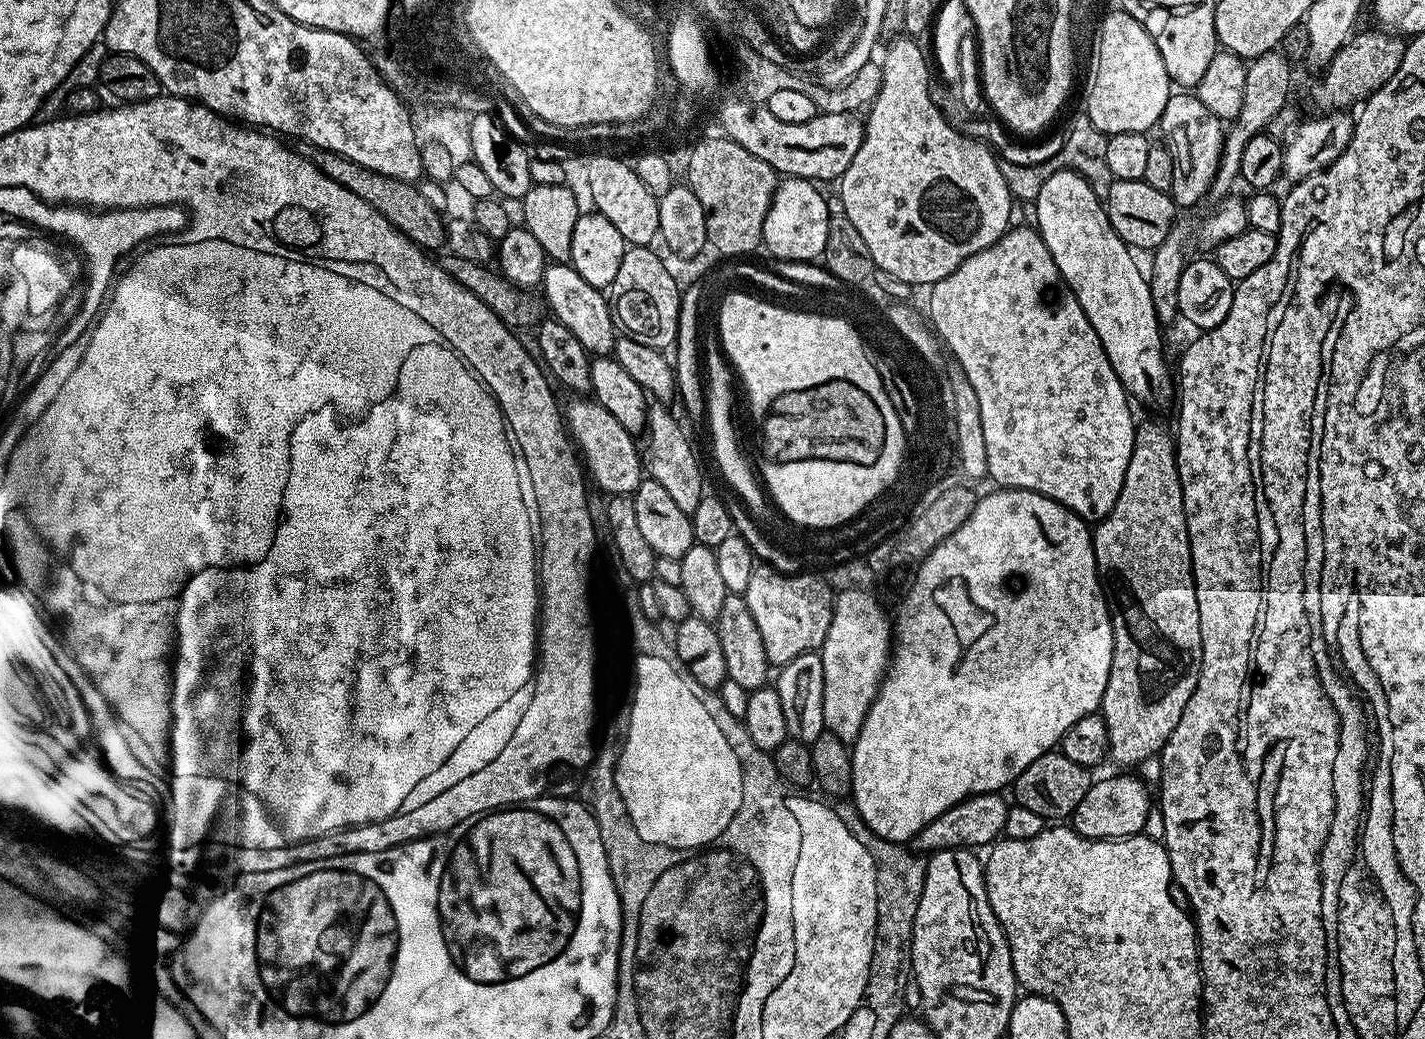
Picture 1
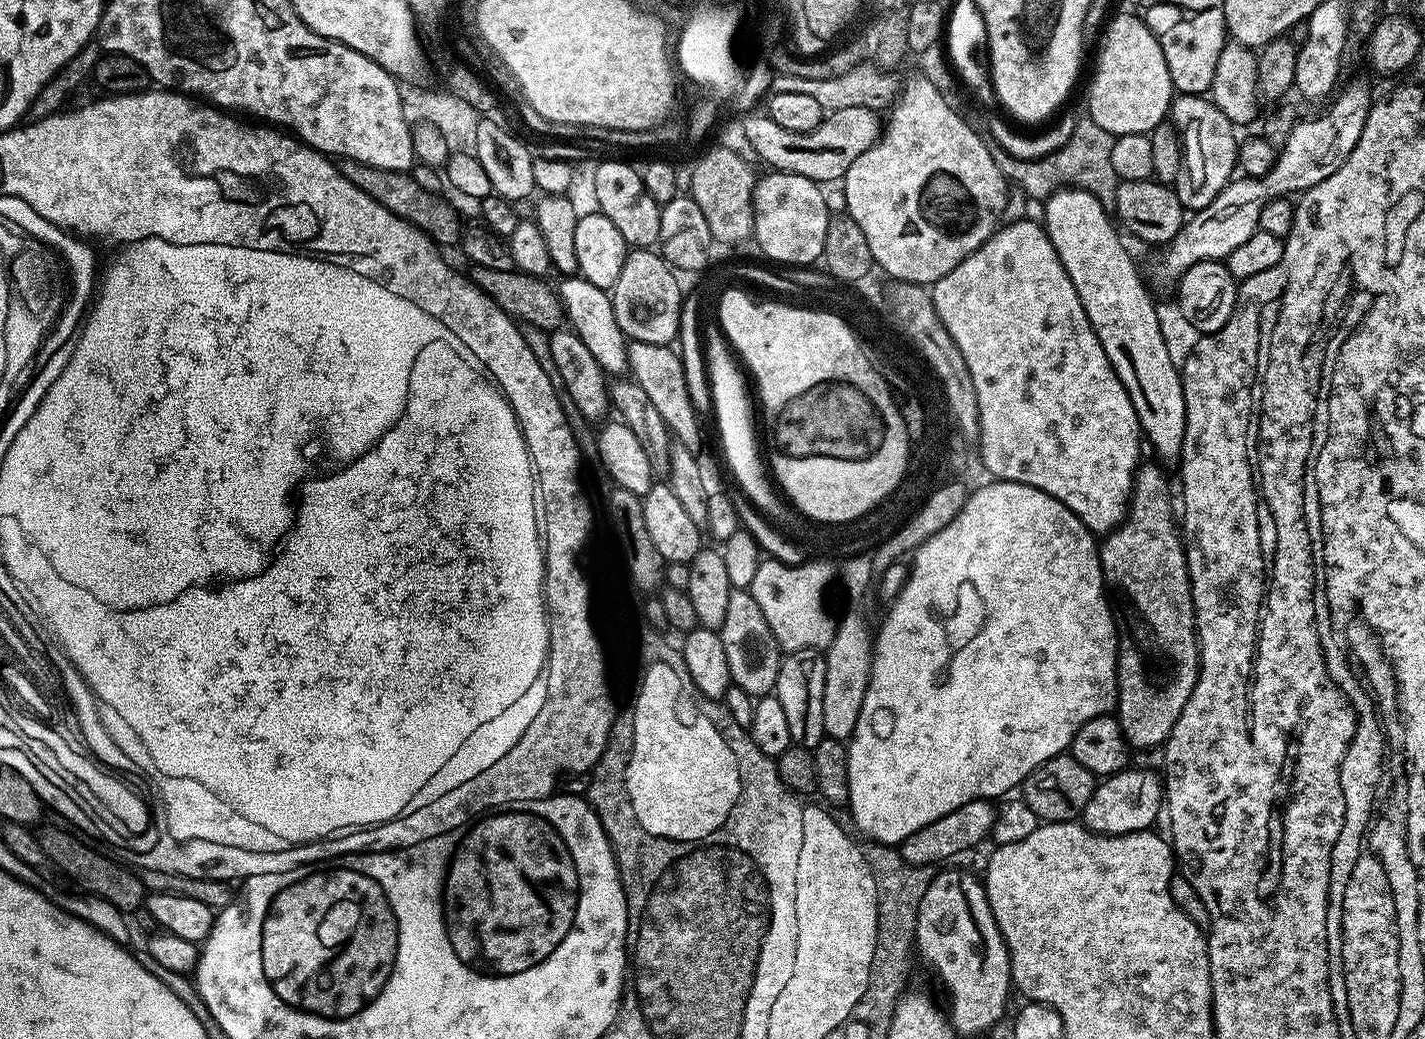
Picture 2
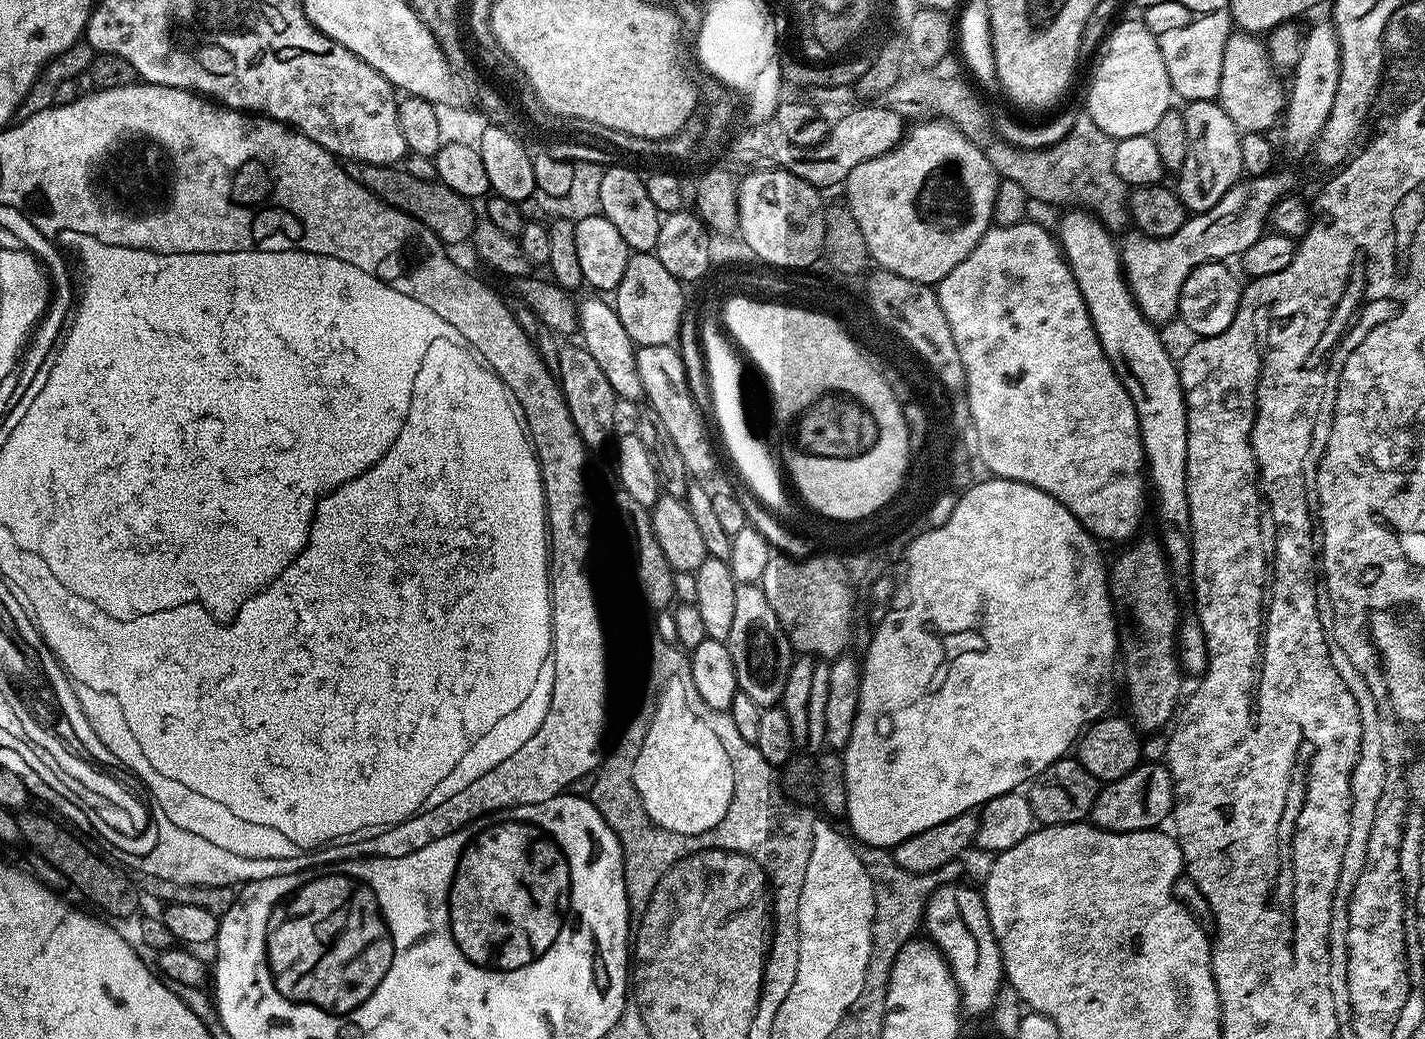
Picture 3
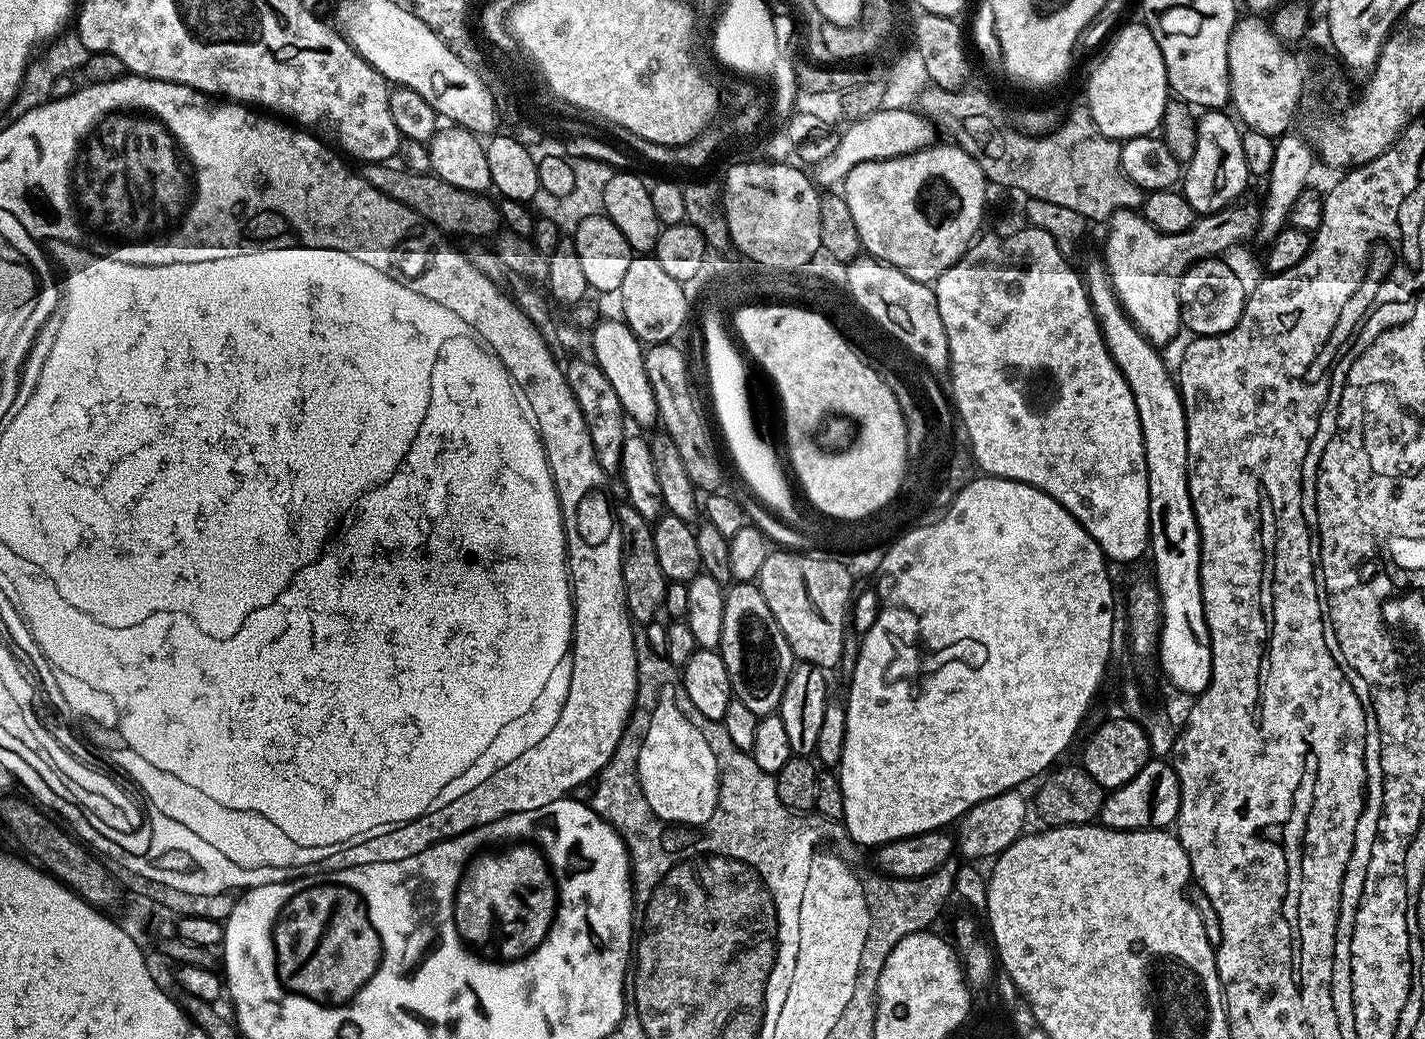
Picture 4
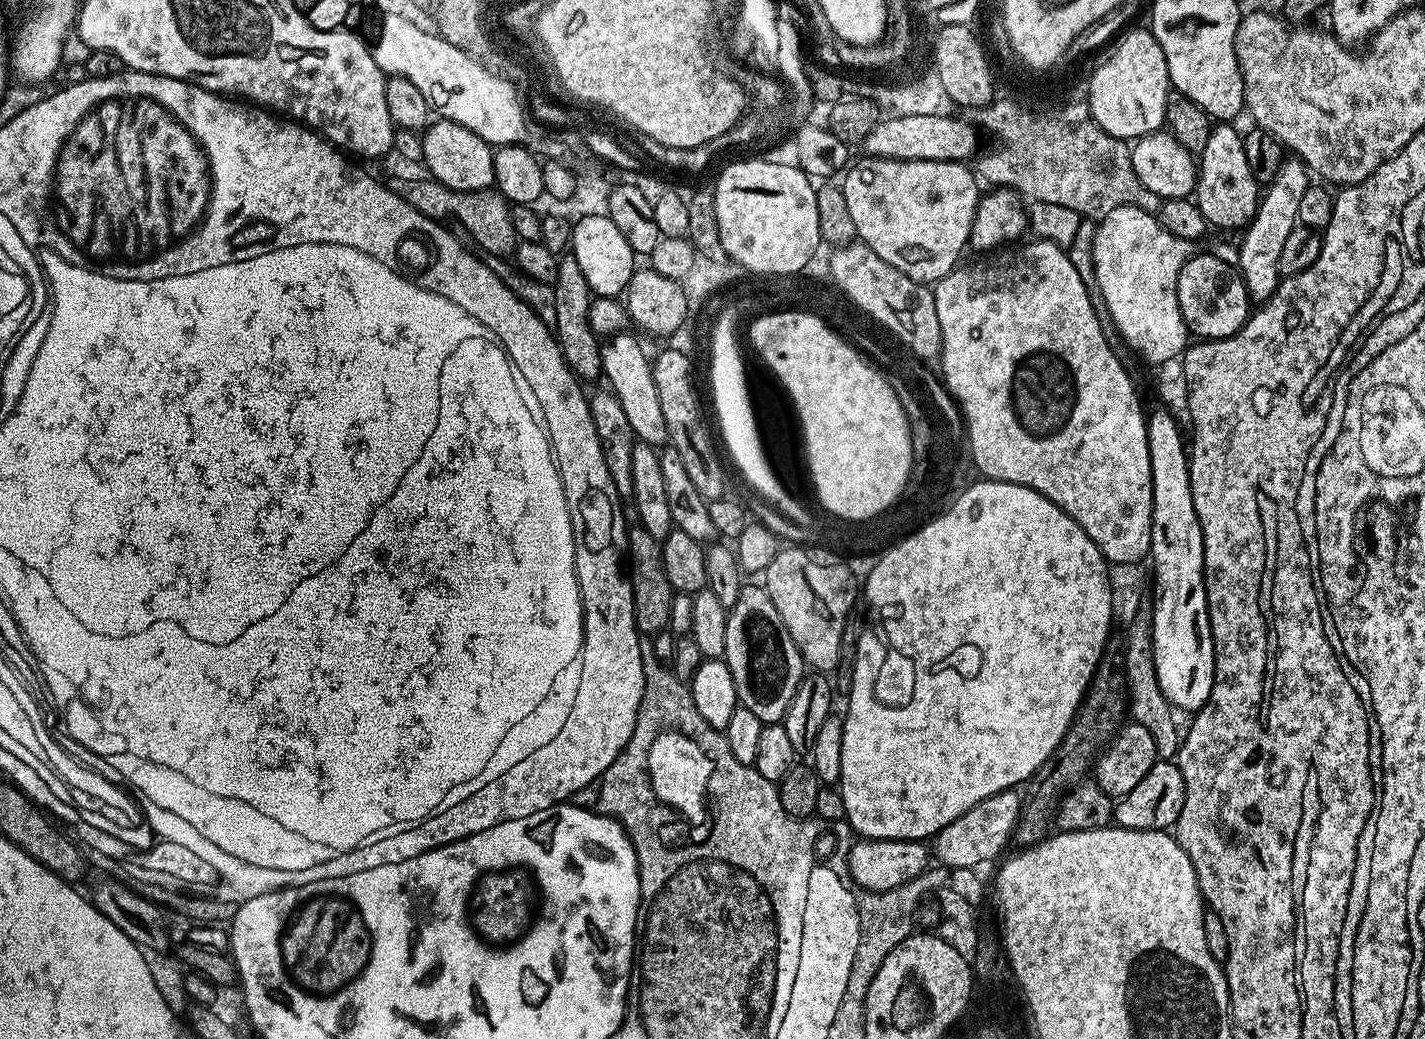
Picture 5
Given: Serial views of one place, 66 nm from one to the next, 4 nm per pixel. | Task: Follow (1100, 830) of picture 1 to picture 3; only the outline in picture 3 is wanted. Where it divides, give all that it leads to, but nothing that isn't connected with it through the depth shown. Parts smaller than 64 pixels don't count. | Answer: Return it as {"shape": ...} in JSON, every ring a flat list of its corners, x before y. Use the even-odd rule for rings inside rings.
{"shape":[[1141,762,1135,770,1117,780,1107,781,1101,787,1098,798,1092,807,1091,823,1097,828,1103,828,1106,832,1147,832,1161,827,1164,819,1171,817,1174,812,1174,789,1172,786,1172,774,1167,767,1160,762]]}

